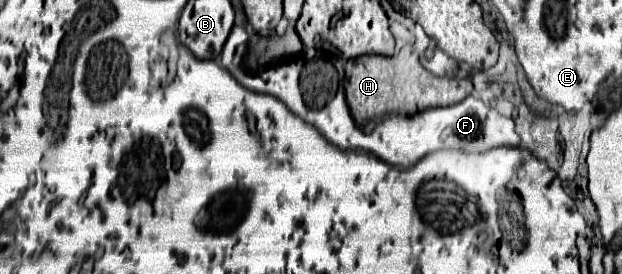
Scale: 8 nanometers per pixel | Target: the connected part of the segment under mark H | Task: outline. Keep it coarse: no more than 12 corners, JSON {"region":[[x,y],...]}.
{"region":[[408,51],[346,63],[358,125],[460,103],[468,79],[436,77]]}

